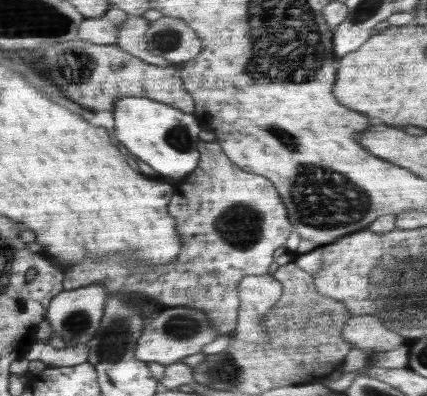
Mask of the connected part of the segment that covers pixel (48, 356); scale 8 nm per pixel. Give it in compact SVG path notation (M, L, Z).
M32 342L25 357L29 361L41 361L49 367L78 366L88 360L88 346L79 344L55 349L48 344Z

